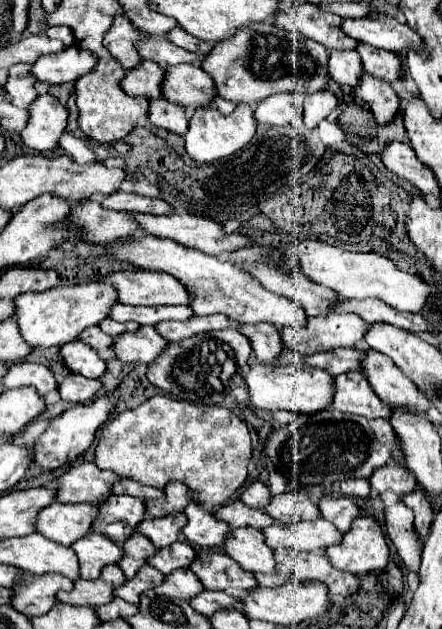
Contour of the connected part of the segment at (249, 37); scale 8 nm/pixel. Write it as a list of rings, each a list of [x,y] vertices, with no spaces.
[[[257,24],[249,26],[249,30],[241,30],[241,34],[235,34],[229,38],[229,42],[215,44],[215,48],[205,56],[205,62],[201,62],[201,68],[215,80],[219,96],[229,102],[245,102],[249,106],[257,106],[263,98],[277,94],[277,92],[319,92],[327,90],[327,62],[329,62],[329,50],[313,40],[307,40],[305,36],[291,34],[287,30],[281,30],[271,24]]]

